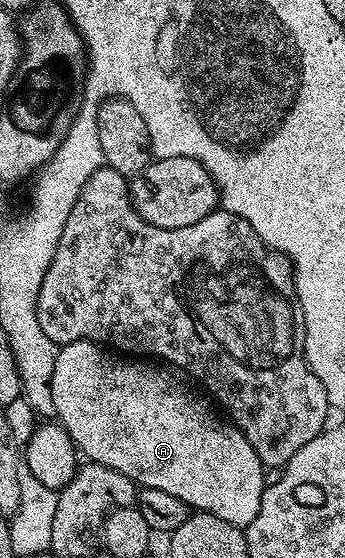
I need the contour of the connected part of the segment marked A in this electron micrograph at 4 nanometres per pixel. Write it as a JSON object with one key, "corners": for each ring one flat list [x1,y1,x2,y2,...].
{"corners":[[96,341,67,343,58,348,57,358,55,359,55,375,51,375,51,399,55,399,55,417,60,426,65,429,67,435,70,436,70,439,73,440,76,451,82,458,99,463,103,467,111,467,115,471,127,475,141,489,167,491,167,495,175,495,179,499,183,499,183,503,188,505,190,510,214,513,219,519,223,519,227,523,247,527,253,522,255,515,259,515,259,503,263,499,267,488,267,480,265,481,266,466,262,465,255,447,251,447,251,443,247,443,247,439,241,434,240,429,226,420,224,416,221,416,222,418,216,417,213,414,214,406,204,396,201,398,192,389,194,386,188,380,185,380,185,382,180,381,180,379,185,380,178,376,172,368,166,367,164,364,154,363,149,359,130,359,128,356,118,355]]}

